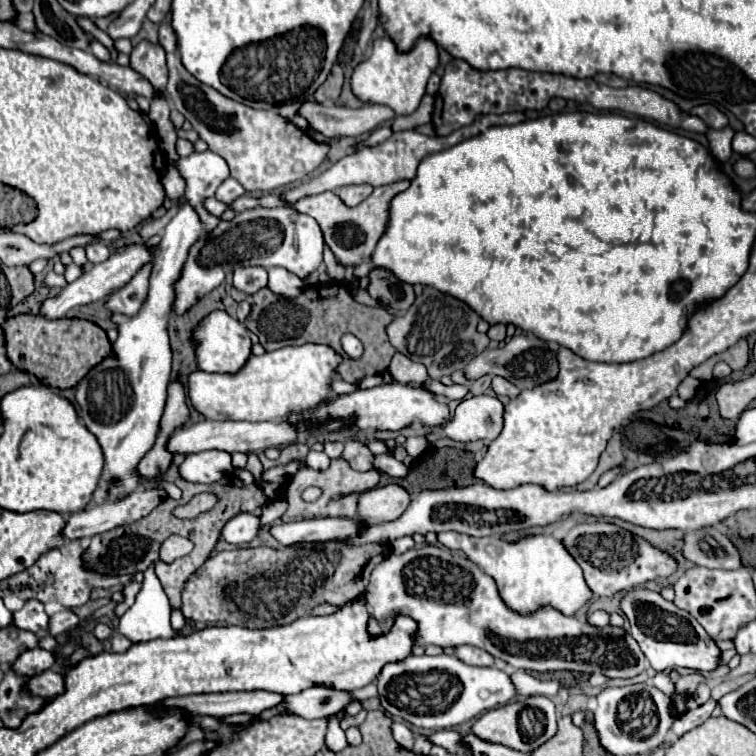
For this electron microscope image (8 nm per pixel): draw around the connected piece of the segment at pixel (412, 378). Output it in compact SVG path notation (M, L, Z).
M403 353L393 355L393 361L389 365L389 373L395 381L405 383L405 385L423 385L429 379L425 365L411 361Z

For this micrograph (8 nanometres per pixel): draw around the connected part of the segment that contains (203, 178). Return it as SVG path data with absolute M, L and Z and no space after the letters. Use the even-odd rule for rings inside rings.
M203 151L203 153L191 153L189 157L183 157L173 163L179 173L185 177L187 187L185 187L185 197L183 201L189 201L201 217L201 221L207 225L207 231L217 225L217 217L211 217L203 209L203 199L215 195L217 187L229 179L229 165L227 161L213 153L213 151Z

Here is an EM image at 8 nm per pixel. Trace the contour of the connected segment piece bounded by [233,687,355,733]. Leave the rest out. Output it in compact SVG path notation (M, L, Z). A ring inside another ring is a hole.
M309 687L301 693L283 697L283 701L271 709L261 711L259 715L255 715L251 721L233 727L233 733L239 733L243 729L247 729L249 725L253 725L255 721L267 721L273 715L279 713L295 713L303 719L317 719L317 717L331 717L337 715L341 711L347 709L349 703L353 703L353 695L349 691L339 691L339 689L329 689L329 687Z

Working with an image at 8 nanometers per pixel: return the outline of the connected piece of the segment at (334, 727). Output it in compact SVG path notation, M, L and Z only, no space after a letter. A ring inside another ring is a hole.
M331 717L329 719L329 729L327 729L327 737L325 737L325 743L327 743L327 747L331 749L331 751L341 751L341 749L345 749L349 743L347 743L347 739L345 739L345 733L343 733L343 729L339 727L339 721L335 719L335 717Z

